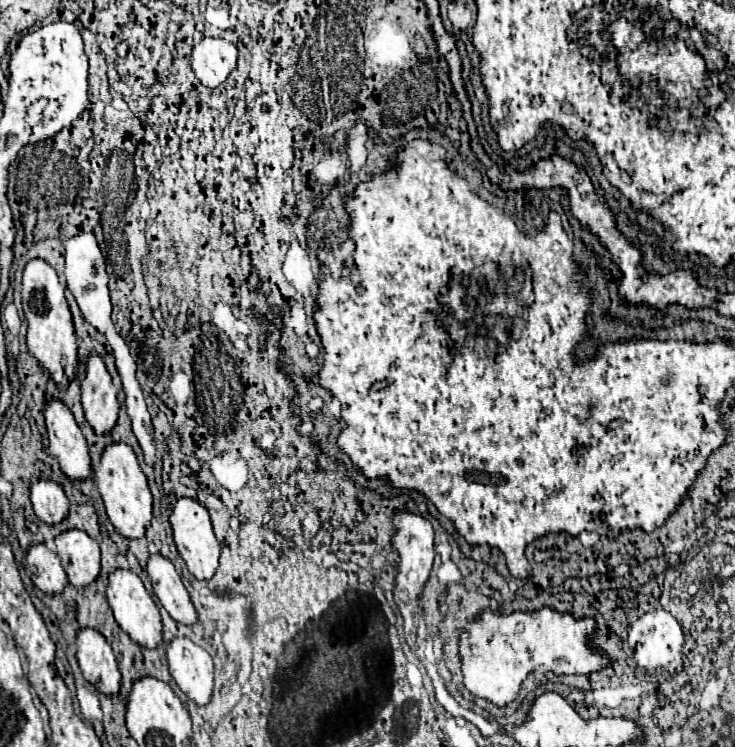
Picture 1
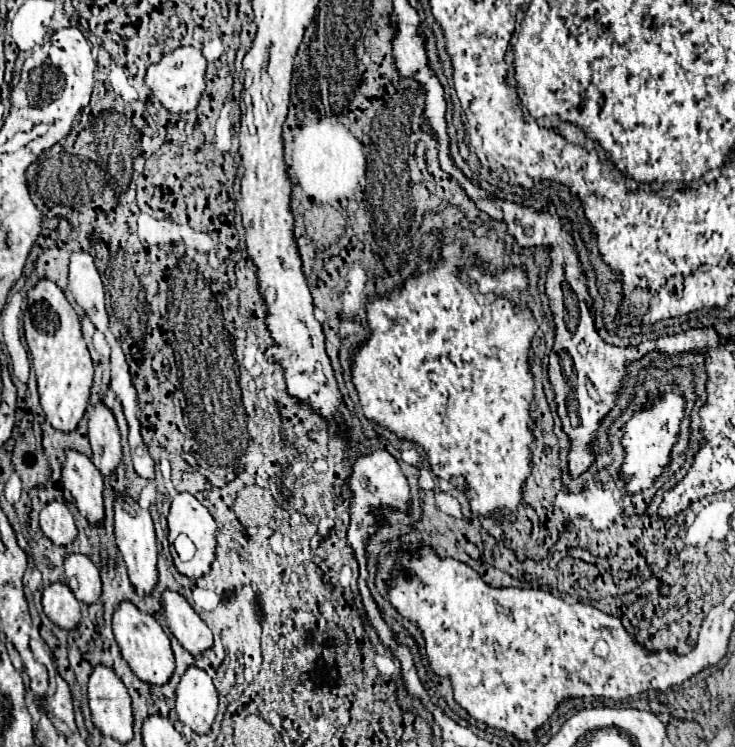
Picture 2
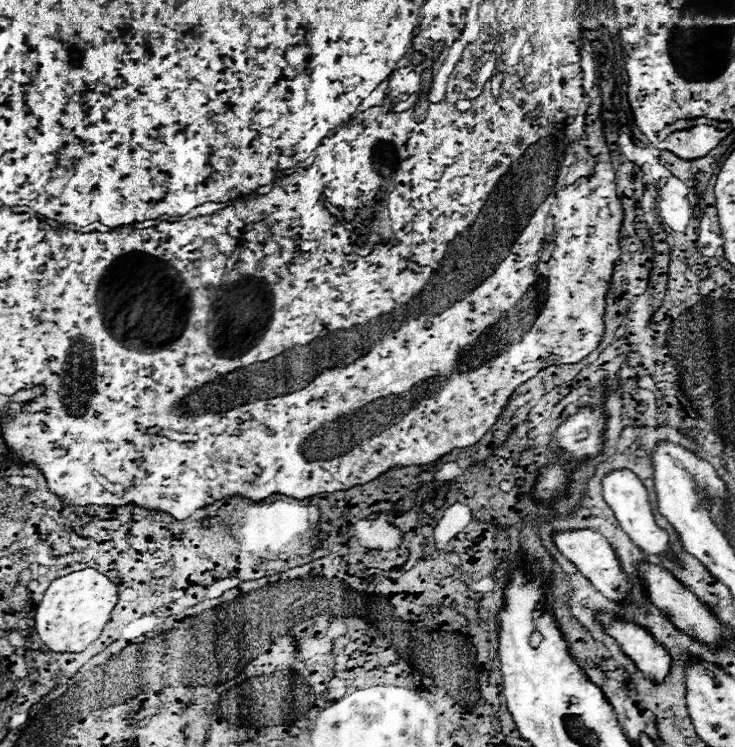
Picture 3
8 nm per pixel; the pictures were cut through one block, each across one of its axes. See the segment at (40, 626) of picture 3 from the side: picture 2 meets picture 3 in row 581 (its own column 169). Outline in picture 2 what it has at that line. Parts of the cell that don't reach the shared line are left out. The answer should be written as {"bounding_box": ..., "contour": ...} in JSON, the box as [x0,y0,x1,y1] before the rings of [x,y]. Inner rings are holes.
{"bounding_box":[146,48,208,112],"contour":[[[178,48],[166,54],[158,64],[152,64],[146,72],[146,84],[150,86],[154,98],[158,98],[170,112],[194,110],[204,92],[204,72],[208,62],[198,48]]]}

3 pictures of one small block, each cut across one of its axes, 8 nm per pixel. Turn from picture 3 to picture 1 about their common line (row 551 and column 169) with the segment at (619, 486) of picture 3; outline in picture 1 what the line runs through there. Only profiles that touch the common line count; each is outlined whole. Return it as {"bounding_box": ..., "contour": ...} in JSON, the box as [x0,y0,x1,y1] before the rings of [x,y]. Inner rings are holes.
{"bounding_box":[166,636,214,706],"contour":[[[178,636],[168,644],[166,656],[170,674],[176,680],[178,688],[186,692],[188,698],[198,706],[208,704],[214,686],[214,666],[210,654],[190,638]]]}

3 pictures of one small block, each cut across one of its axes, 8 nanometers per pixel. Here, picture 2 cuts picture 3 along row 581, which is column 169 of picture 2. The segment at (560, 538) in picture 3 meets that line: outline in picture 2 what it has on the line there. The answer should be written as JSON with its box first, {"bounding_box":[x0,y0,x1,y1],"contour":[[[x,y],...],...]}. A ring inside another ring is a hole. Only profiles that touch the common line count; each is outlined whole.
{"bounding_box":[162,590,212,656],"contour":[[[176,590],[162,592],[162,618],[178,642],[194,656],[212,646],[212,632],[206,622],[194,612],[188,600]]]}

